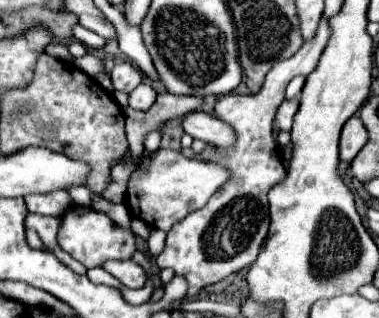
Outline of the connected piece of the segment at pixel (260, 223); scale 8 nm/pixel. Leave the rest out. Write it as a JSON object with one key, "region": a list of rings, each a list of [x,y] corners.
{"region":[[[322,17],[316,35],[308,43],[304,43],[296,55],[276,63],[256,95],[230,93],[218,97],[214,105],[214,115],[236,131],[236,143],[232,147],[208,145],[200,153],[200,157],[204,161],[226,167],[230,171],[228,183],[224,183],[224,187],[220,187],[202,209],[188,213],[186,219],[172,225],[166,235],[166,245],[156,257],[160,269],[172,267],[176,275],[186,277],[190,295],[198,293],[206,285],[222,281],[224,277],[244,269],[246,265],[252,265],[258,257],[270,223],[266,193],[286,175],[280,149],[272,135],[272,119],[278,105],[284,101],[284,91],[290,79],[296,75],[310,75],[314,71],[324,45],[330,39],[330,31],[332,27],[328,19]]]}

